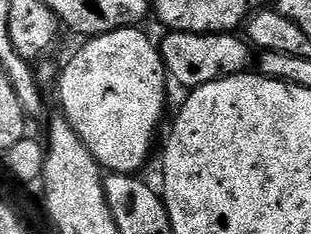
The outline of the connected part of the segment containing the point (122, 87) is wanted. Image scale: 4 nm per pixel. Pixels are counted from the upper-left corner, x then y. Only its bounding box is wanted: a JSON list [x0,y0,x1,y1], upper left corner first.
[59,27,169,174]

